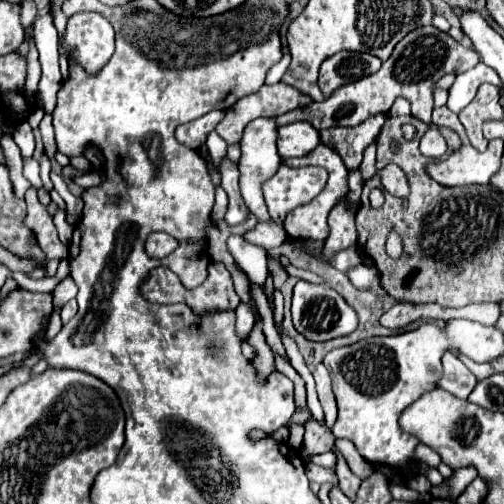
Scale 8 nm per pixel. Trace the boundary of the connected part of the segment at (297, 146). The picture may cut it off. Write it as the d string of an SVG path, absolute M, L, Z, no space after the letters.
M296 121L278 129L278 153L282 159L304 157L318 143L320 143L318 131L306 121Z

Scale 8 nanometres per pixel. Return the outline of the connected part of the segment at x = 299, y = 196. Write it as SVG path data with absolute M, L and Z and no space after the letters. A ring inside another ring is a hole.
M280 163L276 175L270 177L266 185L262 185L264 201L272 221L284 225L286 215L292 209L310 203L324 189L326 181L328 171L322 167L292 169Z

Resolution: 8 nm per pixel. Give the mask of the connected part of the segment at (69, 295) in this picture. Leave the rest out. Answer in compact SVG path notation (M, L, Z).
M66 277L56 289L54 289L54 305L64 305L66 301L74 299L76 297L76 283L72 281L72 277Z

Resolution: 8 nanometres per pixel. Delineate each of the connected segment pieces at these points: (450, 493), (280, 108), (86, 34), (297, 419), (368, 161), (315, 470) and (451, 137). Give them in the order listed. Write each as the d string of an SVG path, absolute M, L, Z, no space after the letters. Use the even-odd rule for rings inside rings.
M466 467L466 469L458 469L448 481L444 481L442 485L438 487L432 487L432 495L434 497L452 497L456 499L464 489L466 489L466 483L470 483L472 479L478 477L478 471L474 471L474 467Z
M286 83L262 85L256 93L242 97L234 107L226 111L226 117L218 123L216 133L232 145L242 139L244 127L258 117L278 117L290 109L310 103L310 97Z
M76 13L68 19L66 31L62 35L62 49L68 61L78 63L86 73L98 73L114 55L114 29L100 13Z
M306 407L306 409L296 409L294 415L290 417L290 423L286 423L286 427L288 427L288 429L290 429L292 425L302 425L302 427L304 427L310 419L312 419L312 413L310 413L308 407Z
M376 143L370 144L364 151L362 165L360 165L360 171L362 171L362 179L370 179L377 174L376 164ZM372 169L372 173L368 171Z
M310 463L310 465L306 467L306 475L308 475L310 481L320 483L320 485L322 485L322 483L338 485L338 479L336 479L336 473L334 473L334 471L326 471L326 469L322 469L322 467L314 465L314 463Z
M438 127L438 131L446 139L446 143L448 143L448 153L452 153L452 151L456 151L460 147L460 137L458 137L456 131L446 129L446 127Z

